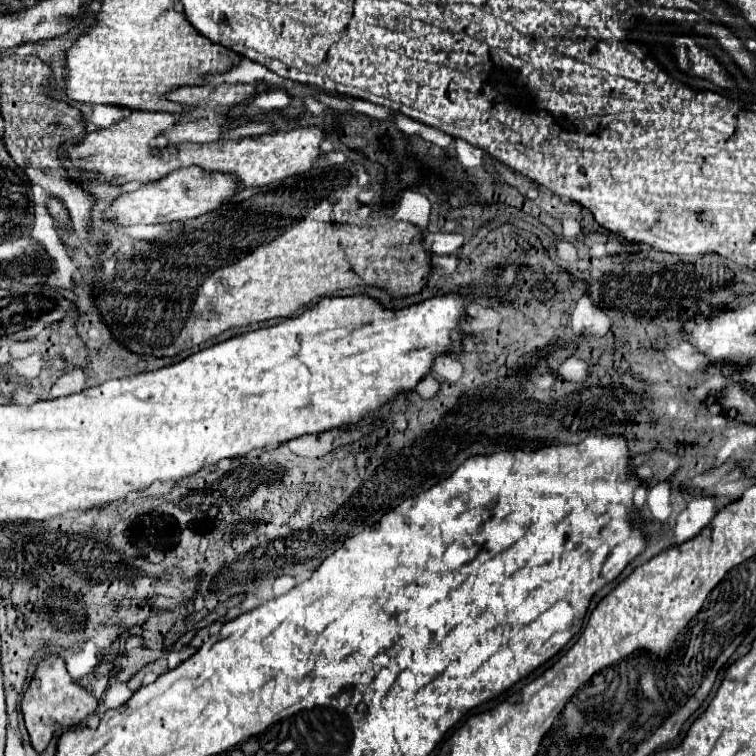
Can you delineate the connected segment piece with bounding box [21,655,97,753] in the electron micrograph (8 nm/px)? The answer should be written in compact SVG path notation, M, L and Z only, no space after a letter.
M47 655L37 663L35 675L29 681L29 687L21 699L21 713L25 719L27 733L31 737L31 745L37 753L43 753L49 745L53 733L61 729L63 723L81 723L87 715L91 715L97 707L97 697L83 689L65 669L65 661L59 655Z

